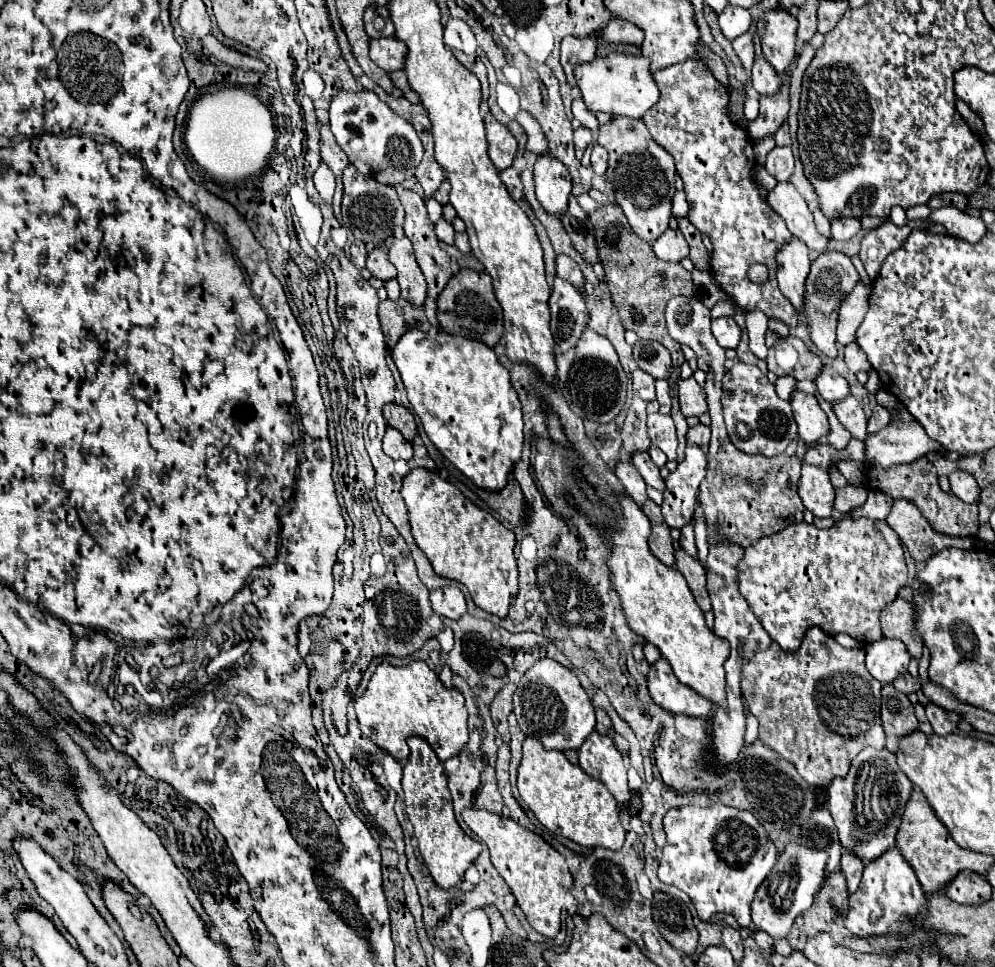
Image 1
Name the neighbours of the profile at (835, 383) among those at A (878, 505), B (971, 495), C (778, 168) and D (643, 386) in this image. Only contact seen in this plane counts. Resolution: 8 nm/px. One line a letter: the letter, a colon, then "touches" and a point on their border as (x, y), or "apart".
A: apart
B: apart
C: apart
D: apart

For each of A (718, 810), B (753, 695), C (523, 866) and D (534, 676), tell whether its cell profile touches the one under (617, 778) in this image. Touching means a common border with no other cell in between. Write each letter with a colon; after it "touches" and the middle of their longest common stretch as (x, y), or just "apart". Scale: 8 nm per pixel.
A: apart
B: apart
C: apart
D: touches (586, 739)

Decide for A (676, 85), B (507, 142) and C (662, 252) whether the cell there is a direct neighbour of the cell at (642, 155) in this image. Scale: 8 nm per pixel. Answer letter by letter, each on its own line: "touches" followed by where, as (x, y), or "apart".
A: touches (659, 144)
B: apart
C: touches (659, 235)

